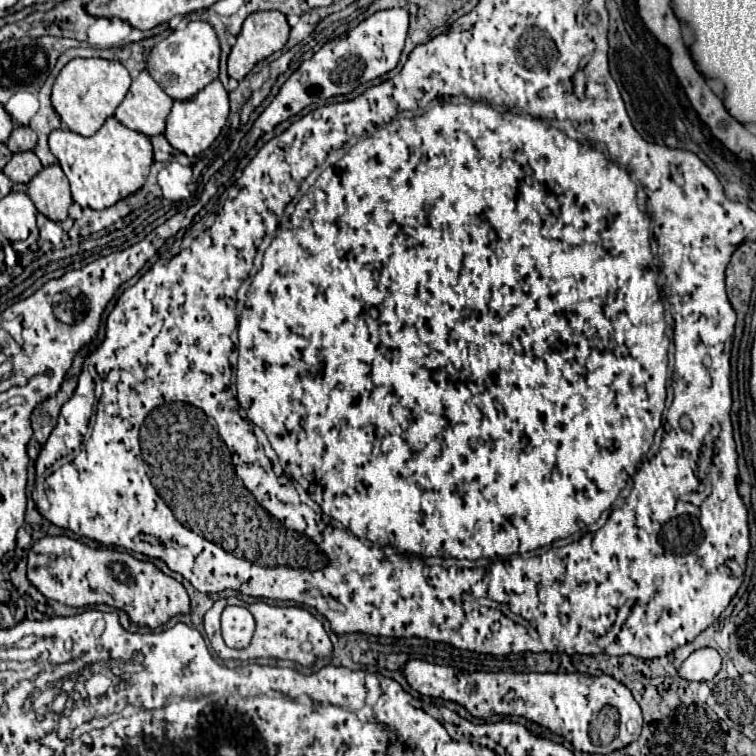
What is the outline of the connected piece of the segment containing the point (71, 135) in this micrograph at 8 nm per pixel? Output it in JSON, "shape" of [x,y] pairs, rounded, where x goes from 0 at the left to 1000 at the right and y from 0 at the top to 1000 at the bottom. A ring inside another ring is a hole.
{"shape":[[[144,156],[131,175],[118,183],[94,172],[70,172],[70,177],[65,177],[65,196],[94,241],[97,265],[107,275],[123,278],[139,278],[181,254],[192,243],[202,217],[202,193],[197,180],[163,167],[155,156]]]}

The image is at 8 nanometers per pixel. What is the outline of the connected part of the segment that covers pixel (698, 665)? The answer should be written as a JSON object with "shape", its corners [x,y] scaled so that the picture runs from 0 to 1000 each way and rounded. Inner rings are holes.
{"shape":[[[927,857],[922,862],[917,862],[898,884],[898,892],[906,899],[940,899],[954,884],[954,868],[948,860],[943,857]]]}

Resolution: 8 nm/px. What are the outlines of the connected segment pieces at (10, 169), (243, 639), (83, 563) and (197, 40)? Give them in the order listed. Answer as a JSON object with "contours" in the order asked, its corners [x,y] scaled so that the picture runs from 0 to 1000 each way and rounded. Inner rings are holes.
{"contours":[[[[22,201],[17,204],[15,214],[4,222],[4,228],[15,235],[15,241],[36,243],[46,230],[57,225],[52,209],[44,201]]],[[[300,802],[292,812],[292,831],[300,854],[321,857],[335,841],[337,820],[324,802]]],[[[60,709],[49,714],[36,733],[36,765],[67,794],[99,804],[142,799],[165,807],[173,823],[184,828],[208,831],[226,815],[250,810],[250,788],[239,770],[216,759],[202,743],[181,741],[152,725],[118,725],[91,709]]],[[[258,26],[250,29],[242,40],[226,42],[218,53],[202,61],[194,79],[194,95],[229,132],[250,132],[287,103],[290,71],[290,53],[282,45],[282,37],[269,26]]]]}

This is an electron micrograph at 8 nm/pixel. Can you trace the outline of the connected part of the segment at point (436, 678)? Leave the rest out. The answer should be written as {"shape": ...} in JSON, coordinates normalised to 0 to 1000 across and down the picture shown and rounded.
{"shape":[[[541,873],[533,881],[533,892],[546,913],[552,913],[557,921],[570,923],[586,923],[604,929],[615,934],[626,947],[631,950],[647,950],[652,944],[684,944],[697,952],[705,952],[721,963],[726,963],[734,971],[747,974],[758,987],[769,995],[779,997],[803,997],[819,989],[827,989],[837,979],[845,976],[851,963],[851,947],[848,934],[840,929],[835,913],[816,902],[811,894],[795,892],[795,894],[776,894],[776,892],[684,892],[684,889],[612,889],[607,884],[597,881],[581,881],[562,873]]]}

